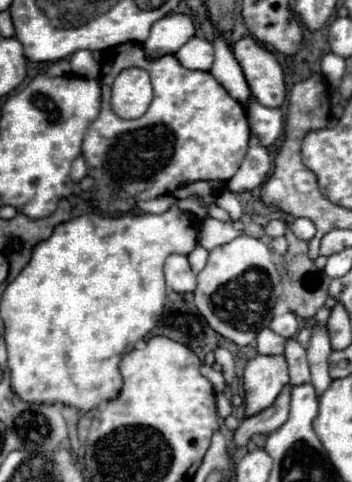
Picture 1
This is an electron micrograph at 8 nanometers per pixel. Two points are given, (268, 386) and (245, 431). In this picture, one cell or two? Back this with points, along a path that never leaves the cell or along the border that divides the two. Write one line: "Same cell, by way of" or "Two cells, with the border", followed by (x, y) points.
Two cells, with the border (244, 418), (250, 418), (269, 408), (282, 392), (282, 389), (289, 383)

